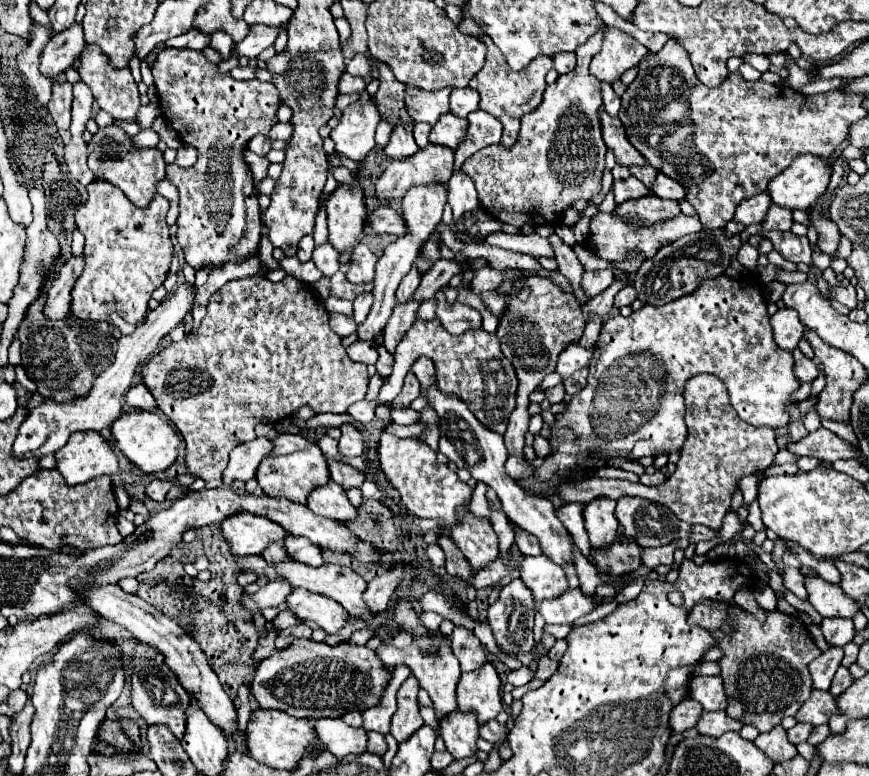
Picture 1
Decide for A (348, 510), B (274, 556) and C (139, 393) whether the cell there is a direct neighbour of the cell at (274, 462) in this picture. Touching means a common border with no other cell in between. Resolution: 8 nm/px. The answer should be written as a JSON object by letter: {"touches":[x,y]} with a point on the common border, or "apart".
{"A":{"touches":[316,488]},"B":"apart","C":"apart"}

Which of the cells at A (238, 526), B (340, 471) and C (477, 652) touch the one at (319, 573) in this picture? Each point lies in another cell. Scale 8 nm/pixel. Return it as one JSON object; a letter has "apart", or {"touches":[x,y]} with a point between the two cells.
{"A":{"touches":[248,555]},"B":"apart","C":"apart"}

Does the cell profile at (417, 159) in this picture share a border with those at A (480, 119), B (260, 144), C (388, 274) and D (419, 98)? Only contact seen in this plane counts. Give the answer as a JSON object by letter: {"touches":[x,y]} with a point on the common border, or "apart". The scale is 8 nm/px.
{"A":{"touches":[454,159]},"B":"apart","C":{"touches":[421,185]},"D":"apart"}

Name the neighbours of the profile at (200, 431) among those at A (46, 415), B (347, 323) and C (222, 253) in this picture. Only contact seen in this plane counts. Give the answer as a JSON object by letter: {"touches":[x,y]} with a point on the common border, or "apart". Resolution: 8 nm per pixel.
{"A":{"touches":[147,361]},"B":{"touches":[331,328]},"C":{"touches":[260,239]}}

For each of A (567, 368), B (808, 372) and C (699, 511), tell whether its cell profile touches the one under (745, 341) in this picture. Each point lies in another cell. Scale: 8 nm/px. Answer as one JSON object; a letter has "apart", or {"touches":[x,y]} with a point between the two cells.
{"A":{"touches":[591,358]},"B":{"touches":[793,368]},"C":{"touches":[729,402]}}

